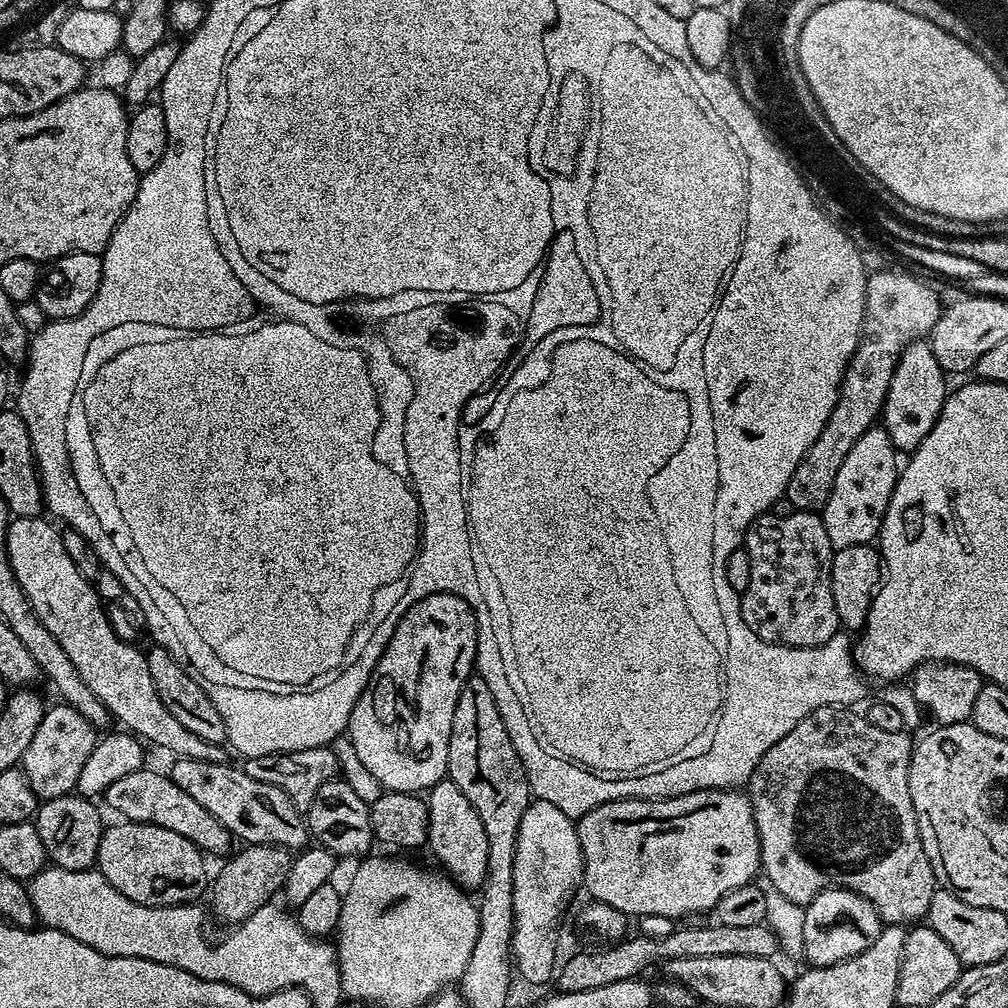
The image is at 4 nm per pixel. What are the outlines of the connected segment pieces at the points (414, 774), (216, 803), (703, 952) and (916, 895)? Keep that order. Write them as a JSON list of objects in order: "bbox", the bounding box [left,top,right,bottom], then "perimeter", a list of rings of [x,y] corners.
[{"bbox":[346,592,476,794],"perimeter":[[[435,592],[421,600],[413,600],[412,605],[406,610],[404,616],[397,624],[386,650],[380,655],[380,661],[372,671],[372,683],[368,689],[358,698],[354,710],[350,714],[350,722],[346,733],[347,739],[352,739],[352,752],[356,760],[377,780],[381,789],[389,792],[415,792],[417,794],[427,793],[438,781],[445,779],[448,774],[448,747],[450,746],[450,730],[454,722],[454,706],[458,706],[458,694],[462,694],[462,686],[473,675],[476,667],[476,614],[468,605],[463,595],[450,592]]]},{"bbox":[170,758,310,850],"perimeter":[[[176,758],[171,761],[170,775],[172,780],[194,802],[206,806],[222,826],[226,826],[237,841],[245,845],[277,844],[280,848],[300,850],[309,843],[310,833],[305,817],[286,798],[286,794],[278,786],[266,786],[266,782],[258,782],[258,778],[250,778],[243,767],[236,768],[231,762],[219,764],[205,760],[185,760]]]},{"bbox":[556,922,781,993],"perimeter":[[[688,922],[685,928],[676,928],[668,937],[652,938],[650,936],[638,936],[632,940],[623,939],[608,950],[600,952],[580,952],[570,957],[566,964],[561,965],[556,976],[557,989],[562,992],[580,993],[582,990],[597,989],[598,986],[610,985],[614,981],[637,979],[646,968],[650,967],[654,960],[661,962],[667,958],[707,958],[721,957],[723,955],[741,955],[743,957],[768,958],[775,957],[775,952],[781,951],[780,943],[776,937],[776,932],[769,928],[767,923],[761,923],[754,926],[728,926],[719,922],[711,922],[712,924],[692,924],[696,922]]]},{"bbox":[746,706,938,926],"perimeter":[[[837,706],[835,708],[819,708],[814,710],[786,738],[774,742],[770,750],[758,762],[754,774],[749,778],[746,785],[746,795],[752,801],[754,810],[754,822],[756,823],[756,833],[760,839],[760,862],[763,875],[768,875],[768,880],[775,892],[790,898],[790,902],[807,906],[819,892],[824,892],[827,888],[848,888],[852,892],[858,893],[862,898],[866,898],[874,906],[874,910],[880,915],[881,921],[888,926],[908,926],[913,922],[920,922],[927,917],[930,910],[930,898],[938,890],[936,875],[926,858],[926,850],[922,846],[922,838],[918,834],[918,822],[914,814],[914,806],[910,802],[910,758],[914,740],[907,731],[900,731],[898,734],[889,734],[887,730],[882,730],[874,726],[867,718],[867,715],[860,716],[848,706]]]}]

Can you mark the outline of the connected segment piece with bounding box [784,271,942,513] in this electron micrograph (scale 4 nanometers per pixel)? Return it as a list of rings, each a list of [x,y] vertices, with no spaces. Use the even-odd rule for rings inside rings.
[[[872,272],[866,282],[864,299],[864,321],[860,331],[860,341],[854,354],[848,360],[848,368],[840,383],[838,402],[822,426],[822,434],[814,438],[814,446],[806,450],[802,462],[794,470],[786,486],[784,496],[791,507],[798,512],[819,513],[830,498],[834,477],[850,446],[866,434],[868,428],[877,423],[884,410],[884,399],[890,390],[890,378],[894,378],[896,361],[909,344],[927,337],[938,322],[942,303],[936,292],[928,284],[907,276],[904,272]]]

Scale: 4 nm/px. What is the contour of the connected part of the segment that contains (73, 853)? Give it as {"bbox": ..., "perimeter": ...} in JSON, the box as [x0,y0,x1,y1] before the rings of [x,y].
{"bbox":[34,794,106,872],"perimeter":[[[69,794],[43,801],[37,807],[34,823],[38,838],[42,838],[42,846],[55,867],[83,872],[96,868],[98,842],[106,824],[105,821],[100,821],[100,812],[92,804],[95,803],[91,799],[79,794]]]}

